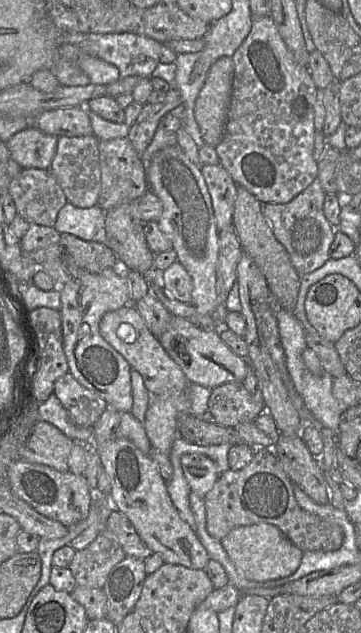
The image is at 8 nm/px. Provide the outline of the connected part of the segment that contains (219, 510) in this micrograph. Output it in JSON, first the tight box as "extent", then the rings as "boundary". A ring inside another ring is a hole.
{"extent":[205,448,343,552],"boundary":[[[257,448],[252,461],[243,469],[228,469],[205,496],[208,533],[222,540],[234,528],[271,524],[279,528],[302,552],[335,551],[343,544],[342,528],[323,517],[302,509],[296,501],[294,484],[271,448]]]}

